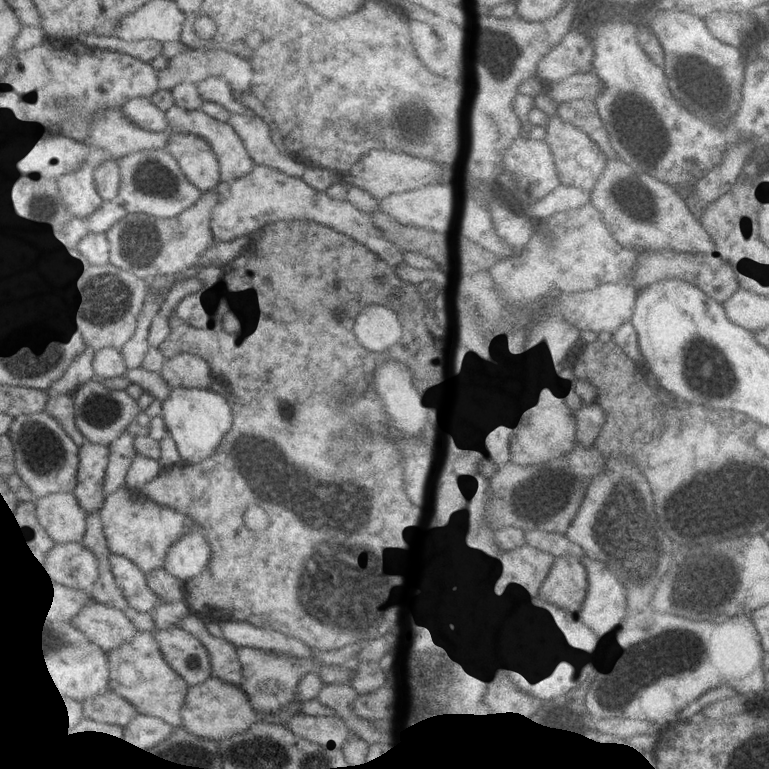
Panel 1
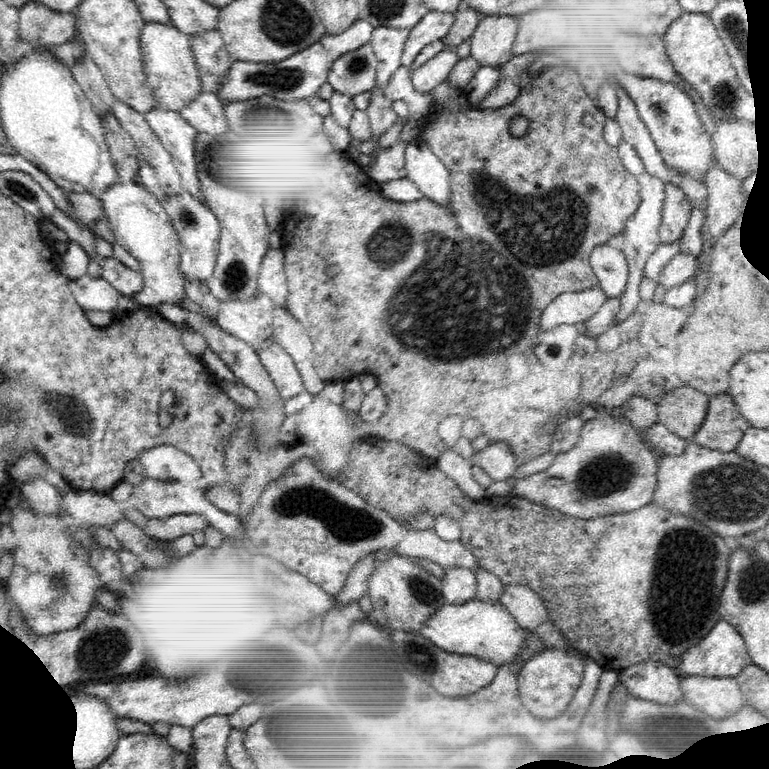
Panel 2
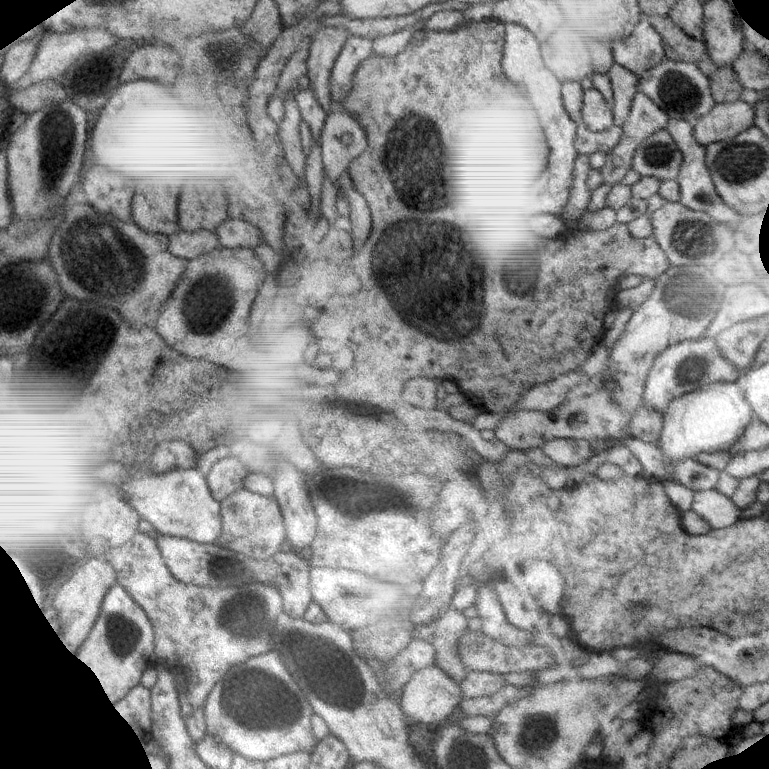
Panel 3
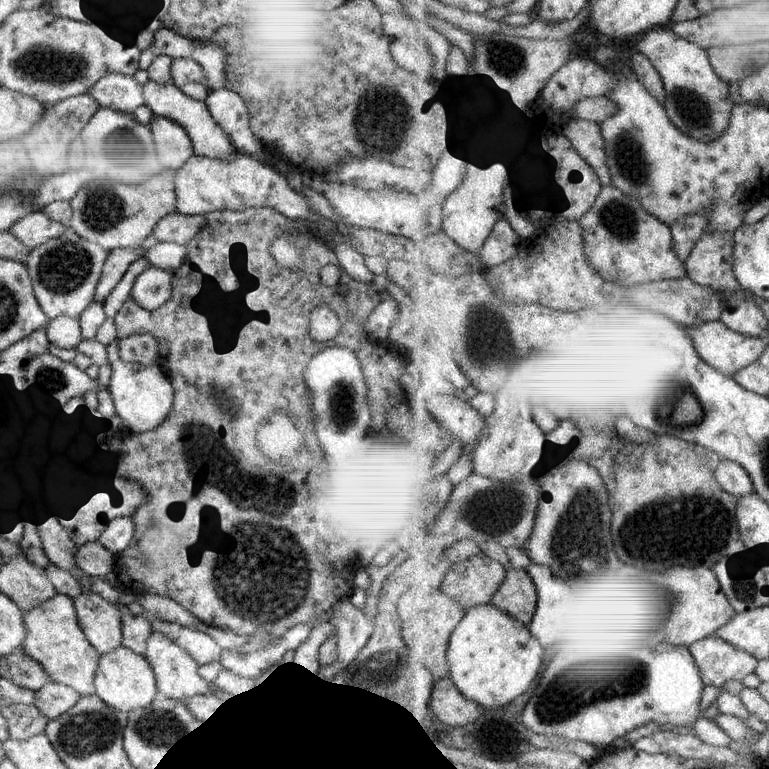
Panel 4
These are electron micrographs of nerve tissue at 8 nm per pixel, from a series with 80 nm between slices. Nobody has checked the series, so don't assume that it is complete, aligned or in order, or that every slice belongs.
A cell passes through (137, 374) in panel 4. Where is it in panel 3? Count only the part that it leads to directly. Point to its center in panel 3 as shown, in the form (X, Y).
(523, 62)

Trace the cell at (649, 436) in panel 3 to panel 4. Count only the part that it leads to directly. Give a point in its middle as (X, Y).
(165, 101)

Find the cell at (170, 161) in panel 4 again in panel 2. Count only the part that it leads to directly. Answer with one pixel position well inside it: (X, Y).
(142, 225)

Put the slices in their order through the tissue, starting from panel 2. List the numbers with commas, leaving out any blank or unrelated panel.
2, 3, 1, 4

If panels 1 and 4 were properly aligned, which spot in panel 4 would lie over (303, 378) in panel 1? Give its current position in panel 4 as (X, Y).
(252, 362)

